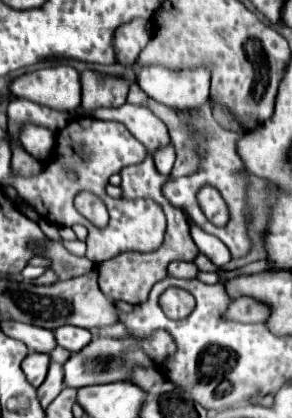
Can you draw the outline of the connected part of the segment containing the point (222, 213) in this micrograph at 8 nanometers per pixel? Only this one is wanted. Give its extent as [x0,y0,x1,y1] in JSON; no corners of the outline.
[198,187,228,225]

